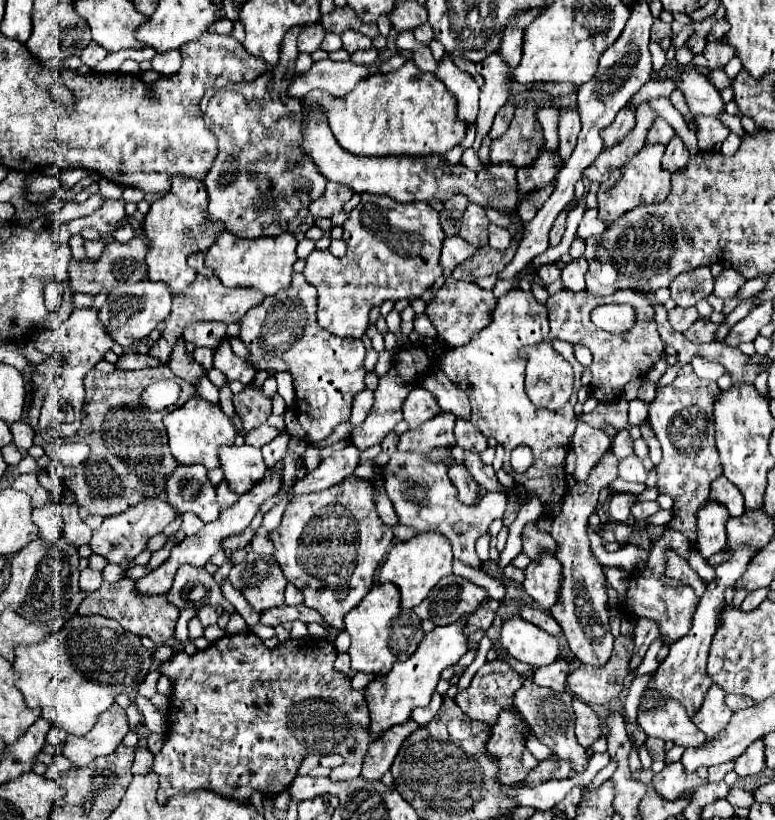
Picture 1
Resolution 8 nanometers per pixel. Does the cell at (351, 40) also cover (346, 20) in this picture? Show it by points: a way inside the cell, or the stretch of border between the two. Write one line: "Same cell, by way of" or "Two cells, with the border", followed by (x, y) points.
Two cells, with the border (341, 36), (341, 34), (344, 31), (352, 30), (359, 31), (360, 33), (367, 35), (372, 40)

